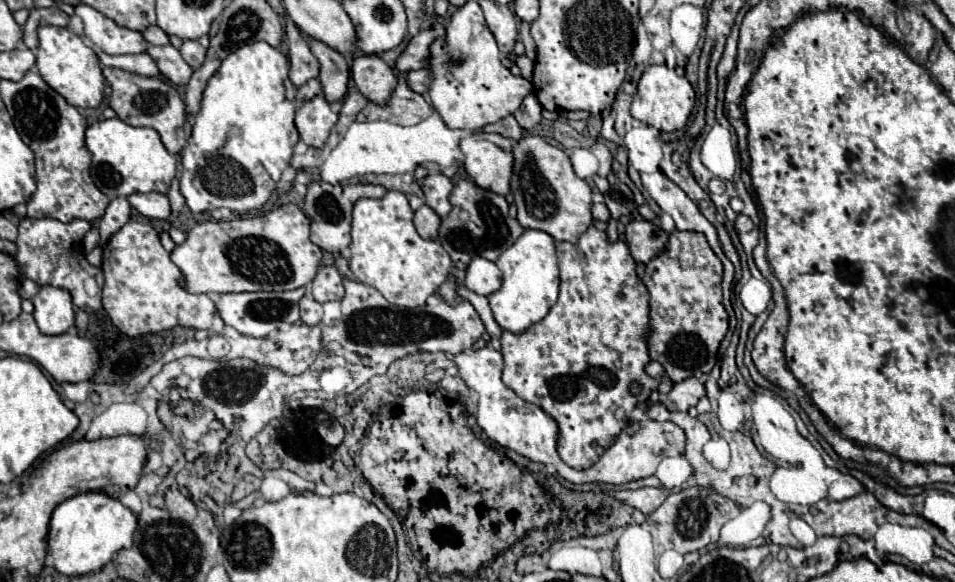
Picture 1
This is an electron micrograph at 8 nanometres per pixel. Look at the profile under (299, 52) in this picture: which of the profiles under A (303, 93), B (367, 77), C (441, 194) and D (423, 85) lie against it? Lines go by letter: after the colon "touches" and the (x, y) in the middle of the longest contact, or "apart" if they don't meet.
A: touches (307, 81)
B: apart
C: apart
D: apart

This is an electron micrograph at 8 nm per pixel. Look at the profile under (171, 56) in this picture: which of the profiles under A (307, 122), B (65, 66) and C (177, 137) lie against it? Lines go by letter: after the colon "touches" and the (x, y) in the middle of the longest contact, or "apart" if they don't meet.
A: apart
B: apart
C: touches (170, 81)

